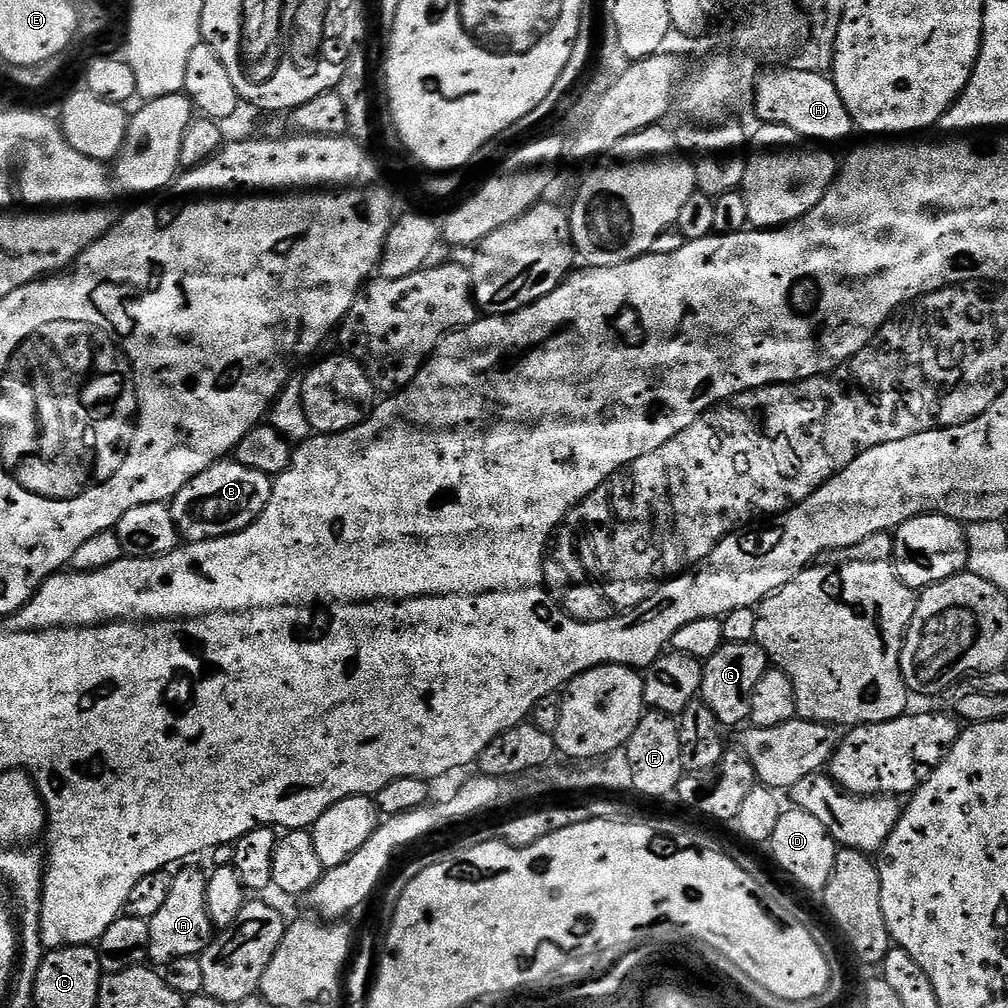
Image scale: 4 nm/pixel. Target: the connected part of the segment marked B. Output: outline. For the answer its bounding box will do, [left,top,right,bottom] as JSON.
[170,458,273,542]

